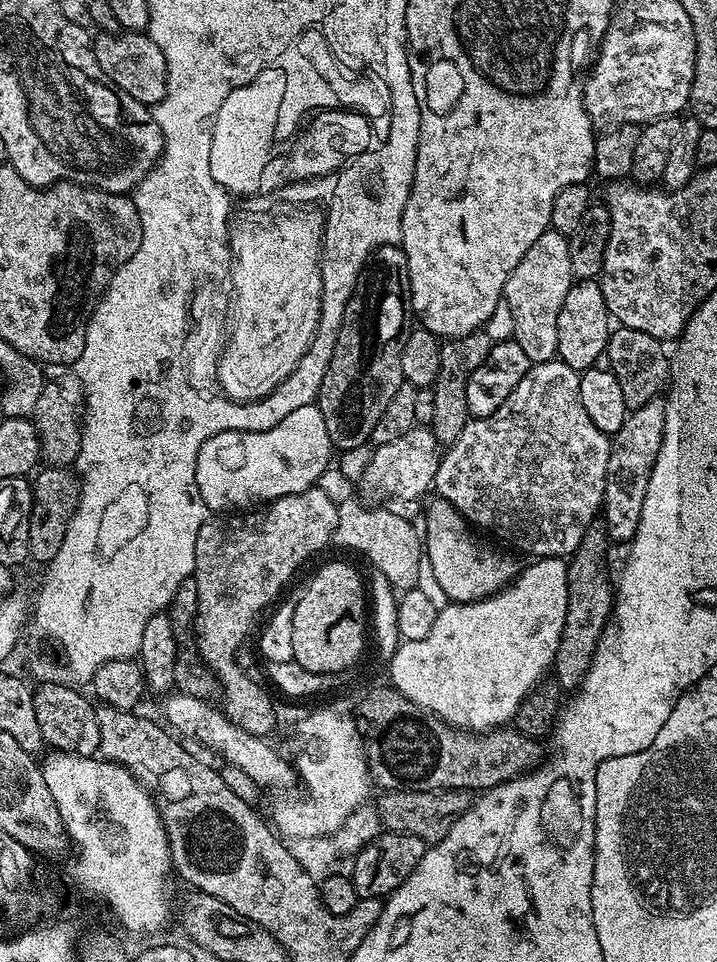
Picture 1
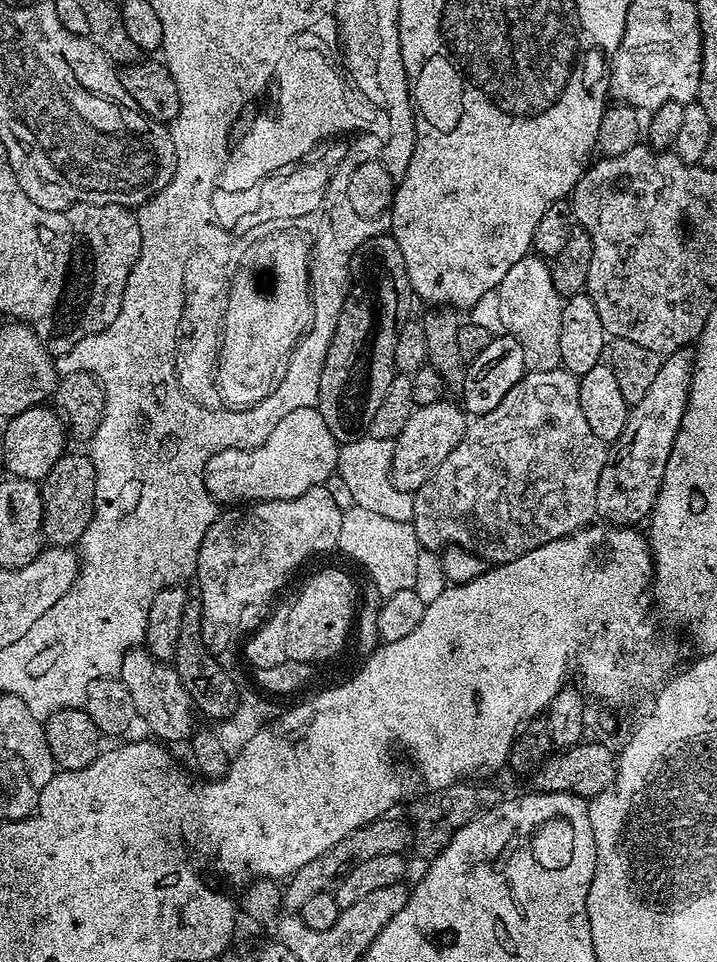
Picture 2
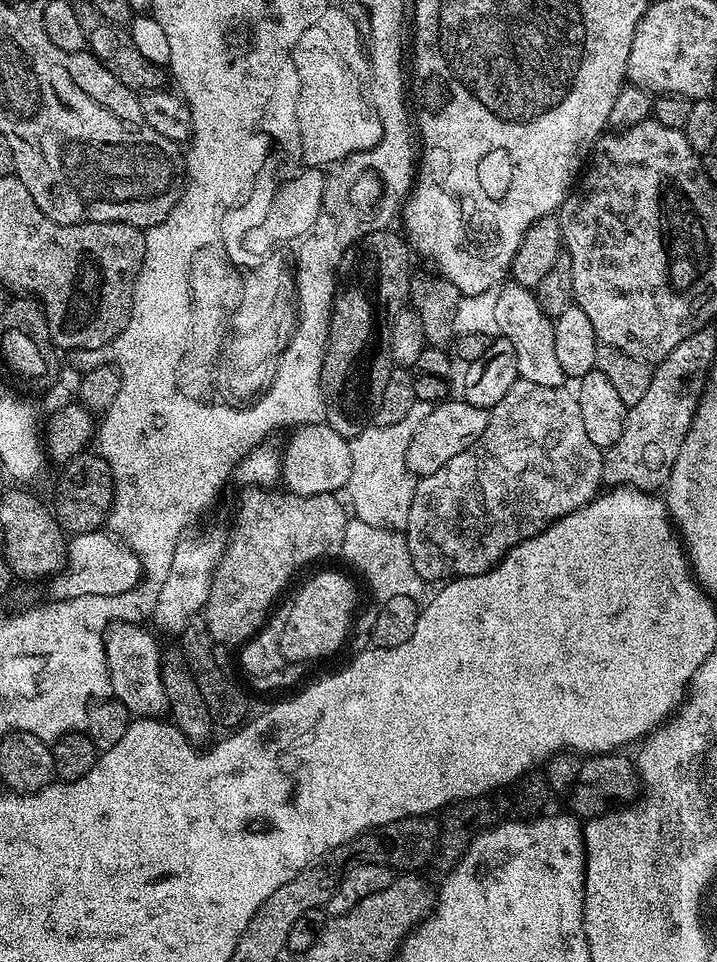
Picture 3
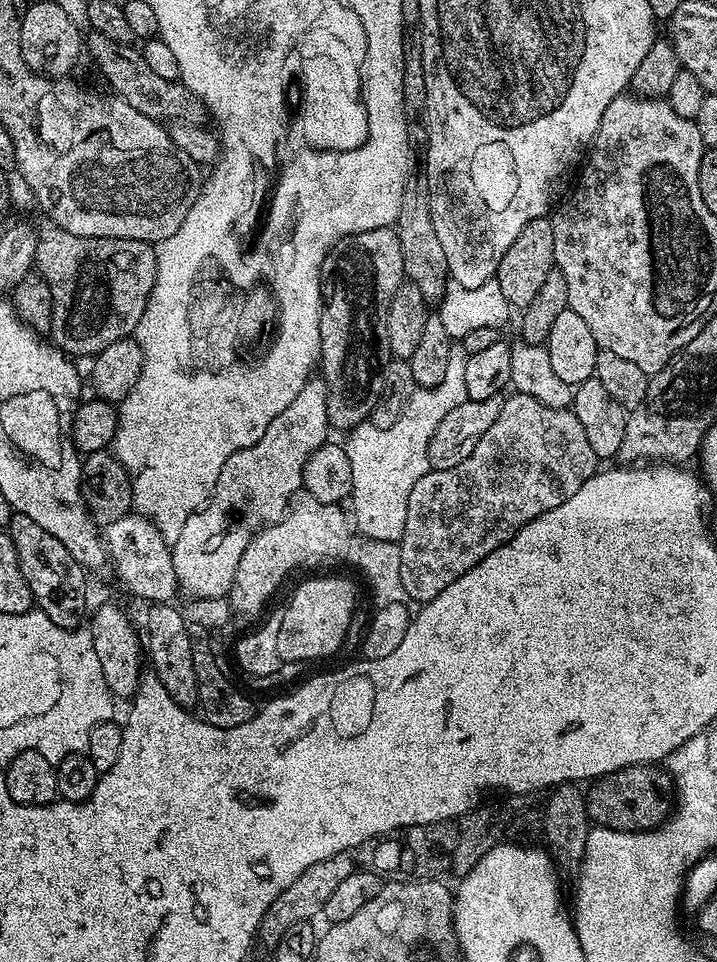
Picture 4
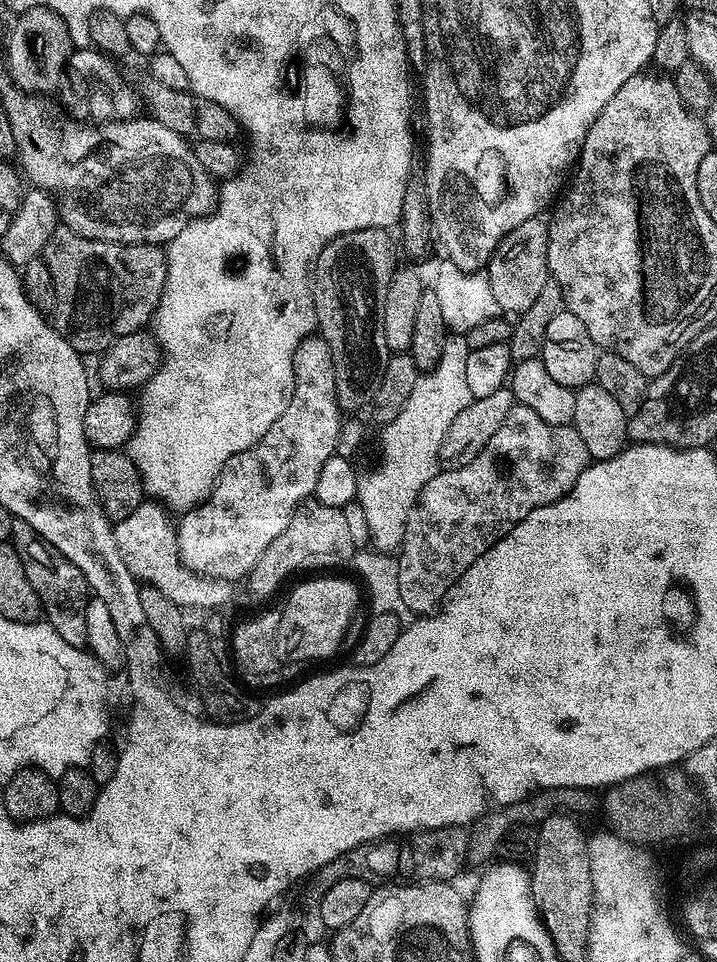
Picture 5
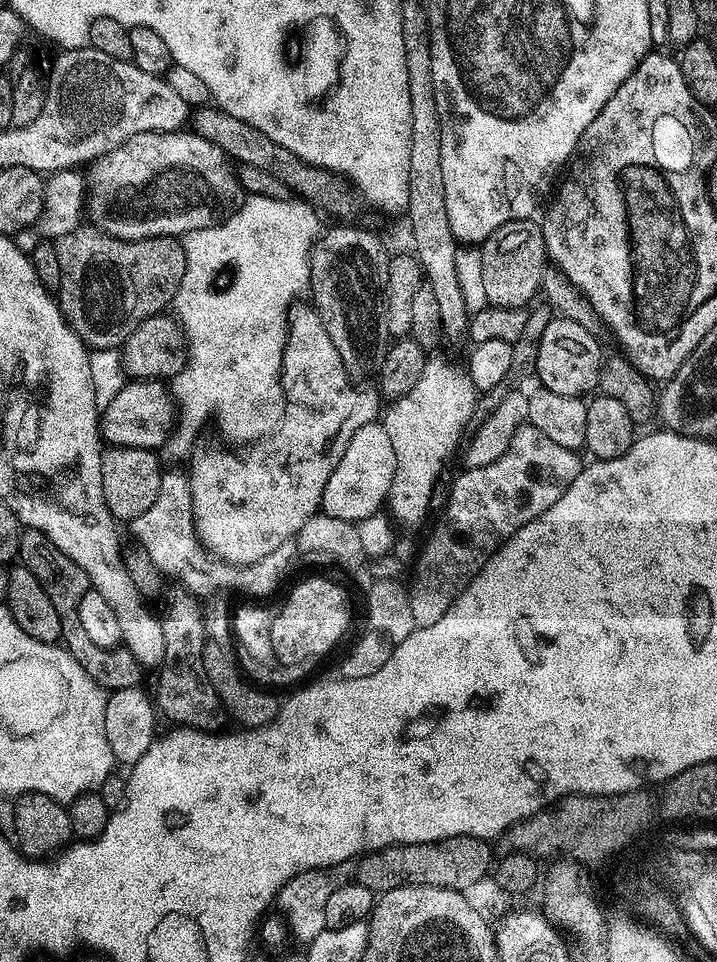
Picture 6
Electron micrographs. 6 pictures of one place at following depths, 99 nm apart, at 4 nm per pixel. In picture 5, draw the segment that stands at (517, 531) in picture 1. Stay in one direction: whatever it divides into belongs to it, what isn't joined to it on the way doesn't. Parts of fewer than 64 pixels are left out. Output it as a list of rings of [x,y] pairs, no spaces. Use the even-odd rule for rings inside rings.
[[[516,404],[510,410],[510,414],[506,414],[506,422],[502,422],[502,426],[498,426],[498,431],[494,434],[494,438],[490,438],[490,442],[472,461],[459,466],[448,466],[437,472],[436,476],[426,484],[422,490],[422,494],[417,498],[415,506],[412,507],[410,518],[406,522],[404,541],[398,549],[398,561],[400,563],[398,566],[400,604],[403,607],[408,607],[410,611],[416,612],[412,614],[431,614],[437,611],[440,605],[444,603],[445,596],[460,581],[462,574],[475,560],[482,558],[482,554],[486,554],[486,550],[490,550],[490,546],[494,546],[494,542],[500,539],[500,537],[505,536],[519,520],[526,518],[526,514],[530,514],[547,504],[553,504],[555,500],[560,500],[565,496],[574,486],[574,482],[578,482],[578,478],[583,474],[589,463],[590,457],[586,450],[586,442],[582,442],[582,438],[576,433],[575,428],[567,425],[542,422],[542,418],[538,418],[538,414],[534,414],[534,410],[530,410],[521,404]]]

